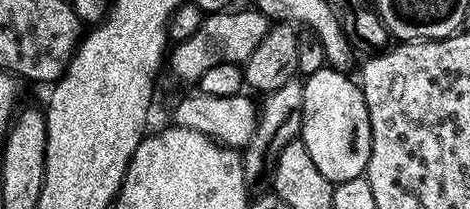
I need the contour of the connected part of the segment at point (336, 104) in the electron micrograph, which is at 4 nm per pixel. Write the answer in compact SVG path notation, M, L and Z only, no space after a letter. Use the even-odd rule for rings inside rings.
M324 68L306 75L303 82L303 129L301 141L309 148L309 156L313 156L313 164L332 184L348 182L354 178L364 177L367 161L371 155L371 125L369 112L363 99L360 83L343 75L339 68Z

